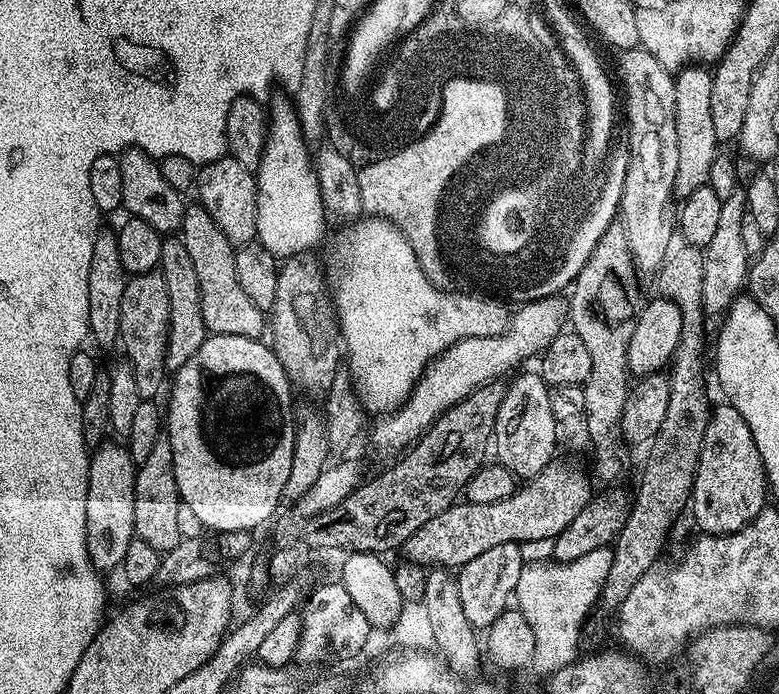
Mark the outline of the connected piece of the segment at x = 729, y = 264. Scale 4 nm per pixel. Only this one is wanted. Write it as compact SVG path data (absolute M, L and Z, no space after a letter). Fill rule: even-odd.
M737 188L729 198L723 200L721 217L718 218L717 233L703 249L704 284L702 304L705 317L721 321L736 297L743 291L750 271L750 258L742 239L742 222L747 217L747 191Z

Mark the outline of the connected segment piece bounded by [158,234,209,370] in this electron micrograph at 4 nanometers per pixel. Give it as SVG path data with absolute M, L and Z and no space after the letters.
M179 235L164 236L158 271L166 278L166 291L170 294L170 330L166 365L169 369L175 370L181 368L190 358L194 358L198 346L202 346L204 337L209 335L207 326L202 322L202 294L198 290L198 274L194 271L194 262Z

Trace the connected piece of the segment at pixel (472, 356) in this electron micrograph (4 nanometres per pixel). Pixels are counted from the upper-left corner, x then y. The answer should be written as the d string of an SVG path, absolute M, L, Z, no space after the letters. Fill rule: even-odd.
M563 295L547 296L541 300L532 300L529 304L519 305L511 313L508 328L501 336L467 336L465 340L456 340L449 346L446 351L435 356L433 360L428 361L428 365L424 368L420 380L411 392L408 393L406 399L399 405L397 412L392 412L389 416L384 416L372 428L372 444L380 452L396 452L392 454L400 454L409 446L419 440L420 435L430 427L438 417L448 408L455 406L460 400L478 390L484 384L490 384L499 381L500 376L507 377L516 369L524 364L528 359L539 357L545 348L550 346L550 342L554 342L554 338L565 327L566 324L566 300Z

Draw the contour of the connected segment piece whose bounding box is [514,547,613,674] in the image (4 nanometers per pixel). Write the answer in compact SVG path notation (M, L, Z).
M606 547L590 550L582 554L582 558L574 558L565 564L525 563L518 578L514 604L534 632L533 669L551 674L577 659L580 632L582 636L592 616L592 607L593 610L597 607L600 591L610 571L612 554L613 549Z

